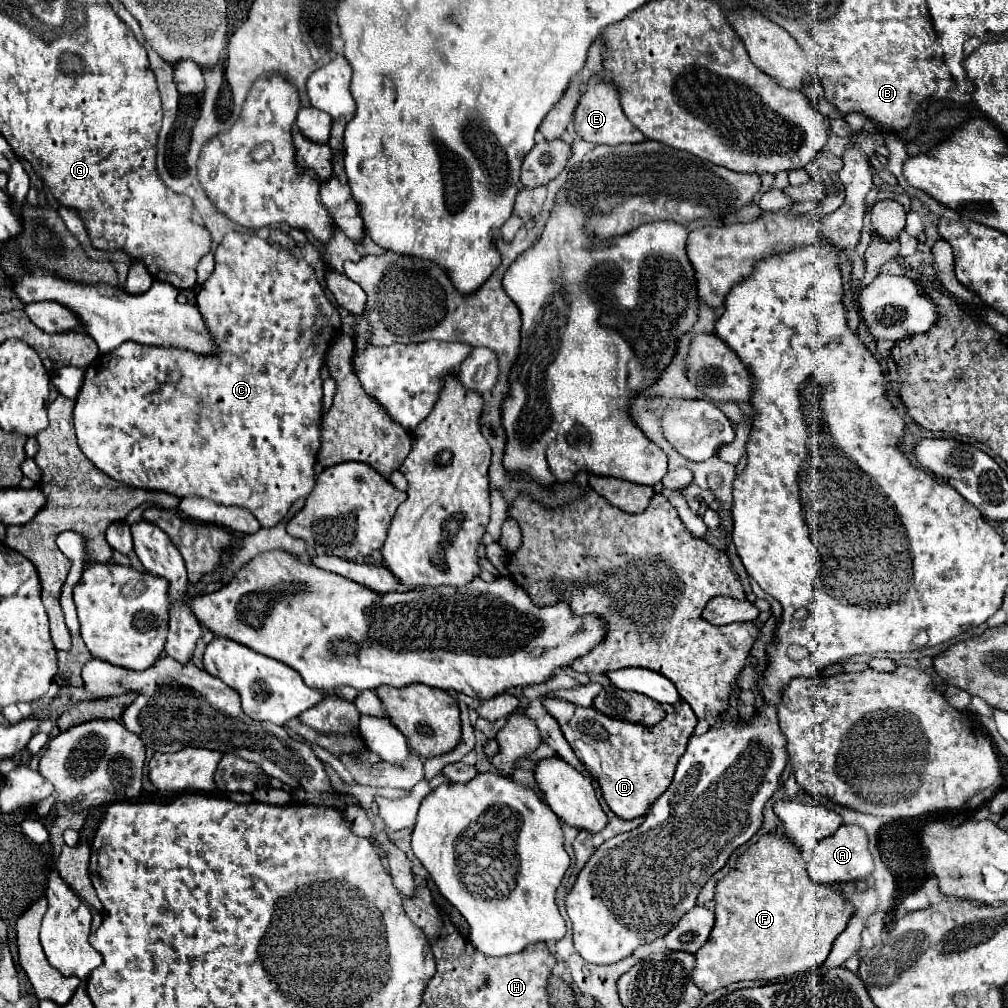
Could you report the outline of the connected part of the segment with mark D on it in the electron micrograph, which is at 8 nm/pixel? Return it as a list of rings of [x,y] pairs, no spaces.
[[[542,696],[540,700],[542,706],[558,720],[562,734],[578,760],[600,784],[602,796],[610,810],[624,820],[644,816],[654,800],[670,786],[676,764],[684,754],[688,738],[696,726],[696,716],[684,700],[672,704],[666,718],[652,728],[622,722],[598,712],[596,708],[576,706],[562,698]]]

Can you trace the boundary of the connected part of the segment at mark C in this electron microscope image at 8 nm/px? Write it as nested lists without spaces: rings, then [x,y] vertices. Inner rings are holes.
[[[230,232],[218,244],[214,254],[216,254],[216,268],[212,276],[200,286],[200,292],[196,296],[196,306],[202,312],[206,326],[220,346],[218,356],[198,356],[188,350],[154,348],[134,342],[120,344],[108,356],[108,362],[106,362],[106,354],[100,354],[86,368],[84,384],[76,396],[76,406],[74,406],[76,438],[82,454],[88,456],[96,464],[96,468],[102,470],[106,476],[110,476],[112,480],[120,480],[122,484],[130,484],[134,488],[160,490],[166,494],[174,494],[178,498],[200,496],[200,498],[210,498],[216,504],[240,506],[250,510],[258,518],[260,526],[272,528],[286,516],[286,512],[298,498],[306,498],[314,488],[314,462],[320,448],[320,418],[322,418],[320,368],[324,366],[324,354],[328,350],[332,336],[340,330],[340,314],[326,298],[310,264],[306,264],[304,260],[296,260],[278,244],[270,244],[268,240],[262,240],[252,234]]]

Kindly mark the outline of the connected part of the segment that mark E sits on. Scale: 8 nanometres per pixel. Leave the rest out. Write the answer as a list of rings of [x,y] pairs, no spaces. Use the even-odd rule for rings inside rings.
[[[592,78],[578,102],[576,114],[574,114],[574,126],[576,132],[594,144],[608,144],[608,146],[616,146],[616,144],[638,144],[644,142],[646,136],[624,116],[620,102],[618,102],[618,90],[614,90],[614,86],[604,80],[598,82],[596,78]]]

